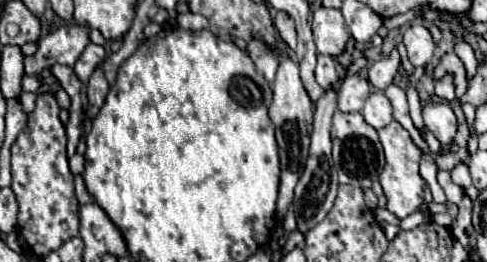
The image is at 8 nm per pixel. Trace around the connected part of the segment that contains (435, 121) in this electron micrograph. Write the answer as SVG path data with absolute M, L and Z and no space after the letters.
M427 104L423 108L425 126L441 142L441 152L449 152L457 134L457 118L453 110L445 104Z

